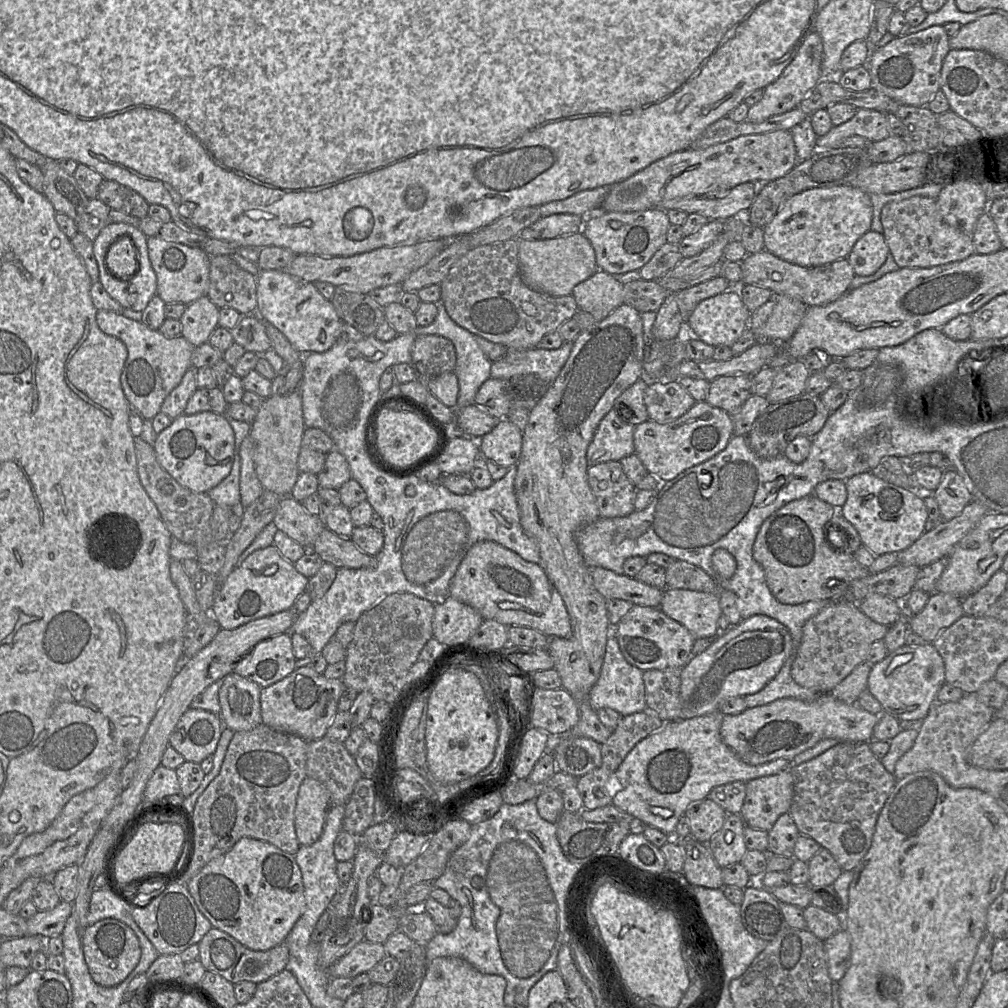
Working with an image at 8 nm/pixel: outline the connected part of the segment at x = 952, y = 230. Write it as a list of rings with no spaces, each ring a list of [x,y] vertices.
[[[913,196],[889,202],[881,210],[881,223],[889,251],[900,268],[928,268],[960,261],[975,253],[972,234],[947,224],[933,198]]]

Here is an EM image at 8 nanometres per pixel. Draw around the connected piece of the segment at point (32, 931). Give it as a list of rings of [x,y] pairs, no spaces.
[[[60,901],[51,910],[38,911],[27,919],[27,936],[36,936],[42,939],[60,936],[67,918],[72,914],[72,908],[72,903]]]

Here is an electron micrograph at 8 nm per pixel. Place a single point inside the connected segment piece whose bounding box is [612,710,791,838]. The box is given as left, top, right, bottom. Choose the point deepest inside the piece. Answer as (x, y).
(664, 773)

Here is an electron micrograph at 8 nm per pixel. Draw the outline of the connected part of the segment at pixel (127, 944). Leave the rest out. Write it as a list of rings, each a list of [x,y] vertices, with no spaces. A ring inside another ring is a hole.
[[[103,919],[82,931],[82,951],[93,981],[102,987],[115,987],[122,983],[138,965],[141,948],[137,936],[123,922]]]

